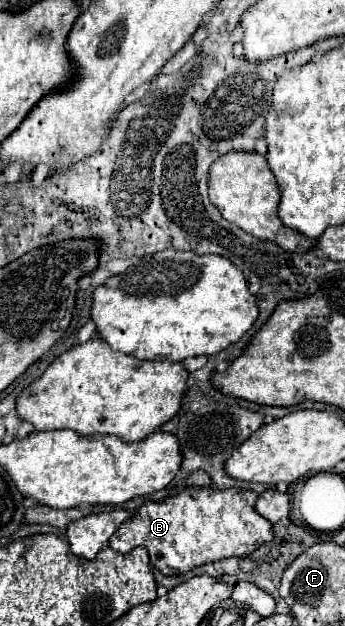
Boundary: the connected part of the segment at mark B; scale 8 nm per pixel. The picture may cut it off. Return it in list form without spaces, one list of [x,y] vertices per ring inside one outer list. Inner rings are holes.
[[[184,488],[178,496],[164,502],[146,502],[134,518],[114,532],[110,548],[126,554],[136,546],[144,546],[150,554],[150,564],[166,576],[180,576],[196,566],[230,556],[244,558],[276,538],[272,524],[256,512],[256,500],[258,494],[252,490]]]

